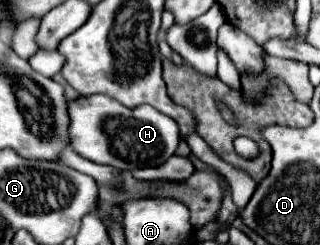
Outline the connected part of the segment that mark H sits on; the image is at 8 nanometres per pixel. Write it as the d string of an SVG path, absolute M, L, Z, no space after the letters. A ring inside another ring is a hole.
M103 94L79 96L67 102L69 112L69 146L83 158L95 164L109 164L119 170L133 170L145 166L159 166L173 156L179 144L179 126L173 118L157 112L153 106L125 108L117 100ZM105 120L107 130L105 130Z

